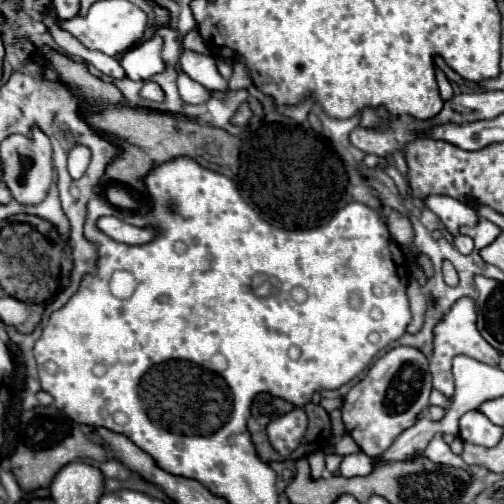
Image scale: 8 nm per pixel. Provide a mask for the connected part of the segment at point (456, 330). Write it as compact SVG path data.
M459 298L449 314L435 326L435 352L433 358L429 360L429 370L433 378L433 388L441 390L447 396L453 396L453 374L451 374L451 360L457 354L465 356L477 356L477 360L497 366L499 364L499 354L489 348L489 344L481 338L481 334L475 328L475 308L473 308L473 298Z

